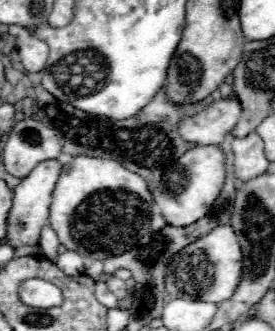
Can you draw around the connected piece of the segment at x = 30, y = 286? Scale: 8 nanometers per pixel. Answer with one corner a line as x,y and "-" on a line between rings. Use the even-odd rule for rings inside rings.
25,279
19,285
19,299
29,307
57,307
61,305
61,291
43,279

